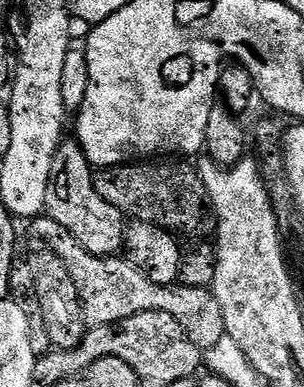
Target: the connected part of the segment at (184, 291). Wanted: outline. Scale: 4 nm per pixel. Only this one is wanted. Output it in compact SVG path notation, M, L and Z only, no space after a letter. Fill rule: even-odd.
M49 217L36 218L30 225L32 233L43 239L42 246L55 253L73 277L88 328L111 327L137 313L164 311L179 322L189 341L193 341L193 345L197 345L202 352L225 338L225 317L221 317L221 305L217 305L214 290L182 285L153 285L153 281L146 279L126 258L89 253L61 225L57 225L57 221ZM98 271L103 275L98 275Z

